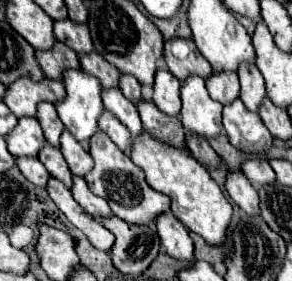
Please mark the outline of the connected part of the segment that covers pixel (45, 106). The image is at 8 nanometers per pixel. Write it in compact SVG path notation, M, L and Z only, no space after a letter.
M40 103L36 111L36 119L44 131L44 139L54 147L60 145L60 133L64 131L62 121L56 117L56 109L52 103Z

